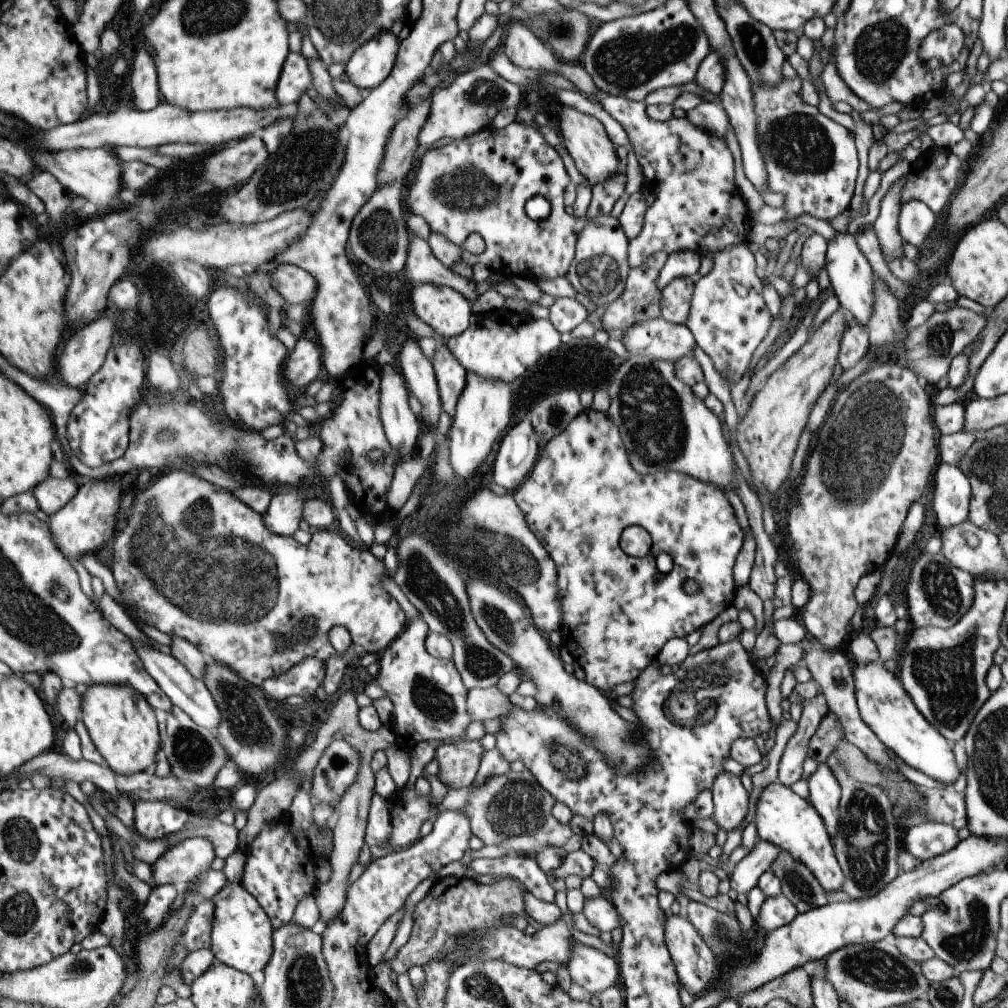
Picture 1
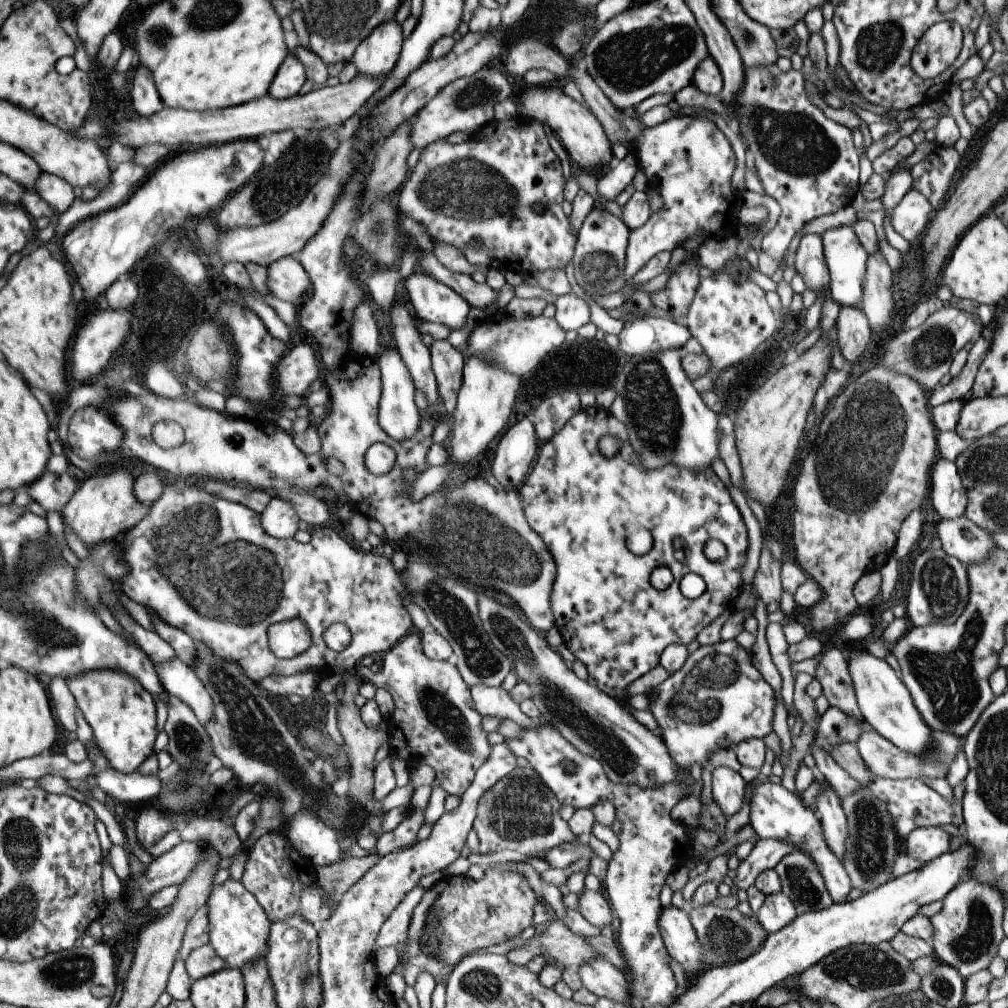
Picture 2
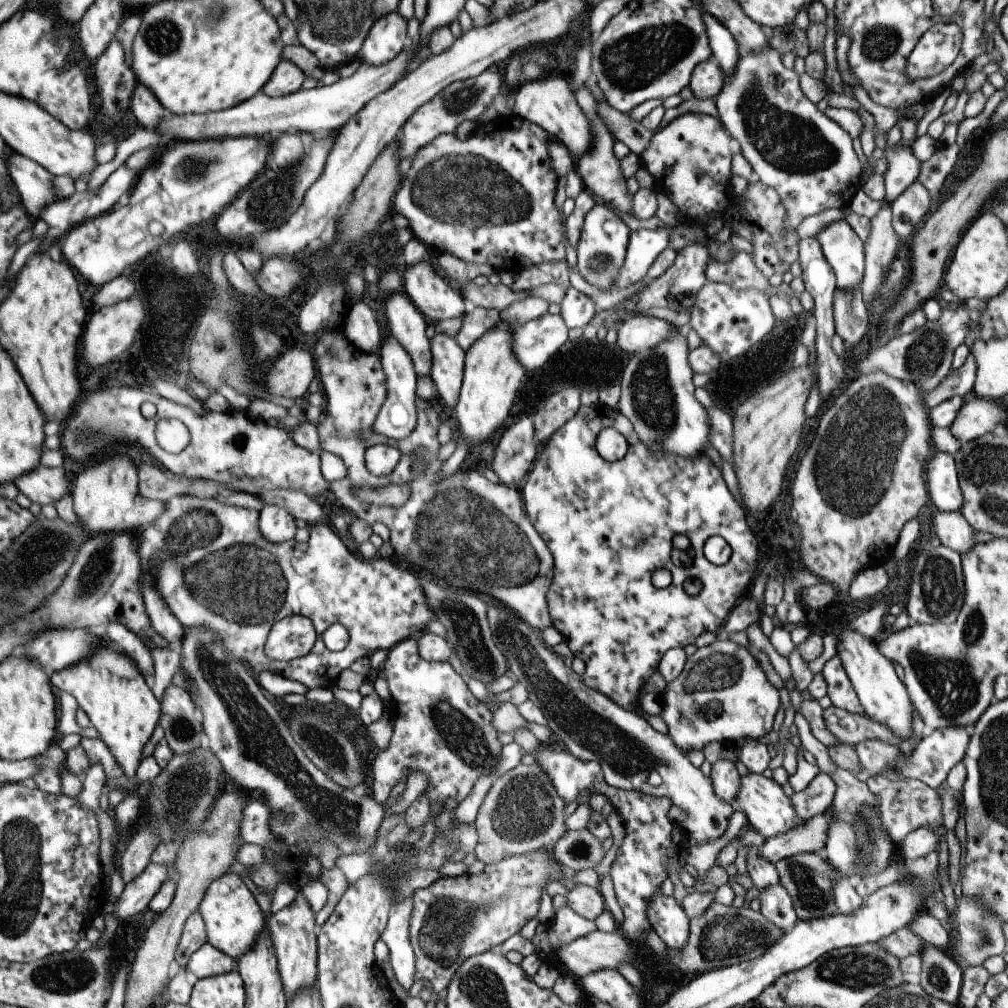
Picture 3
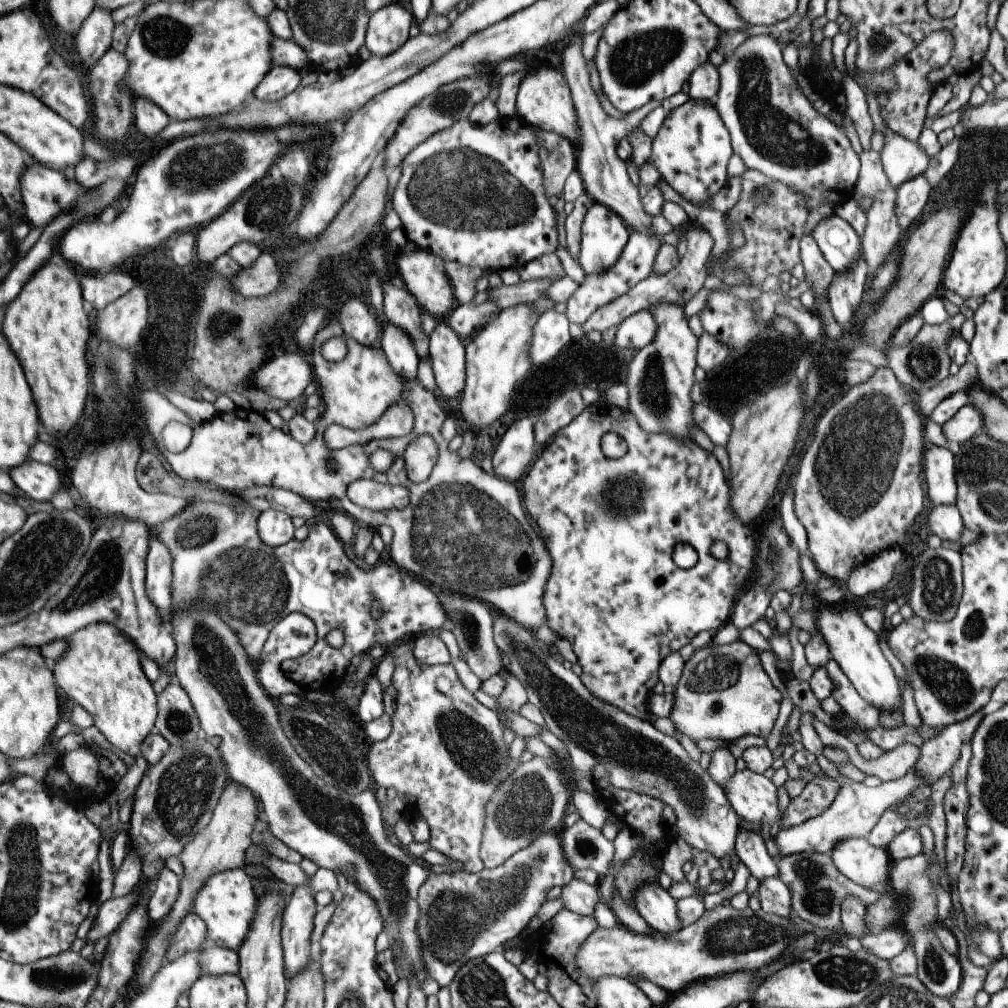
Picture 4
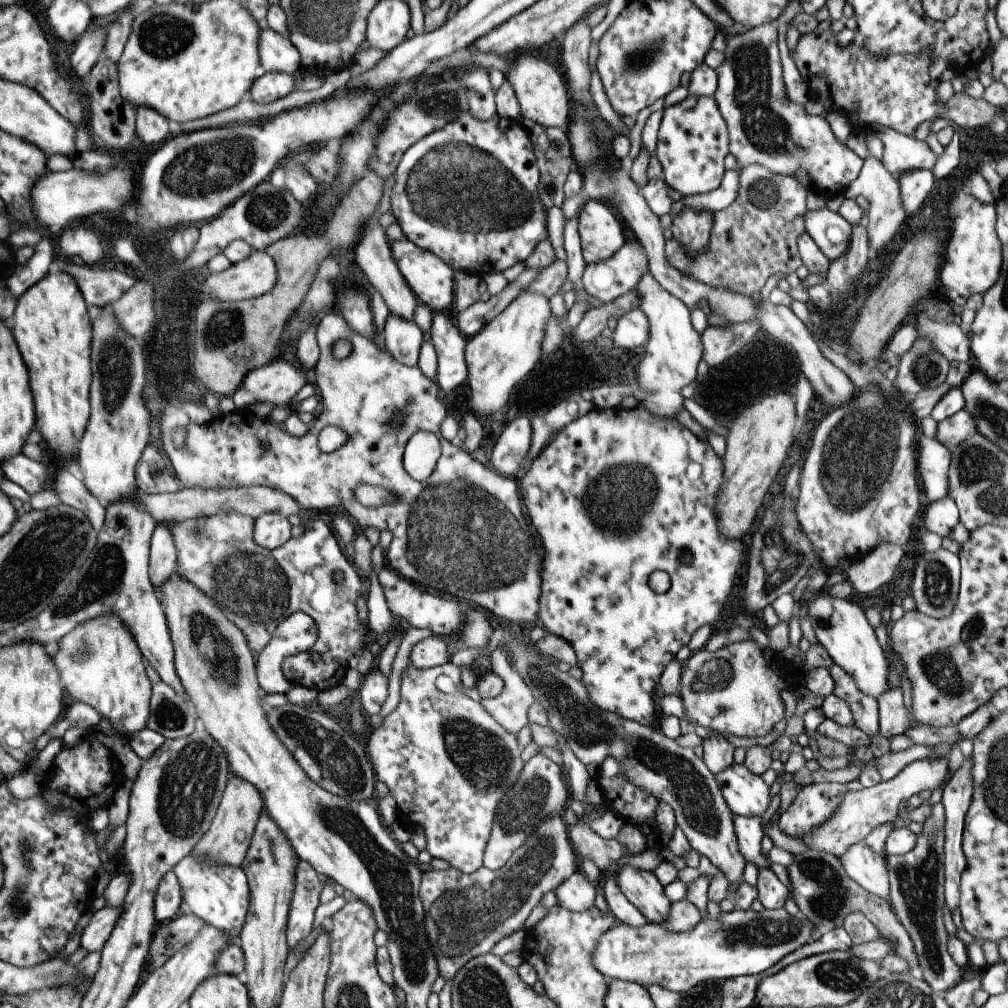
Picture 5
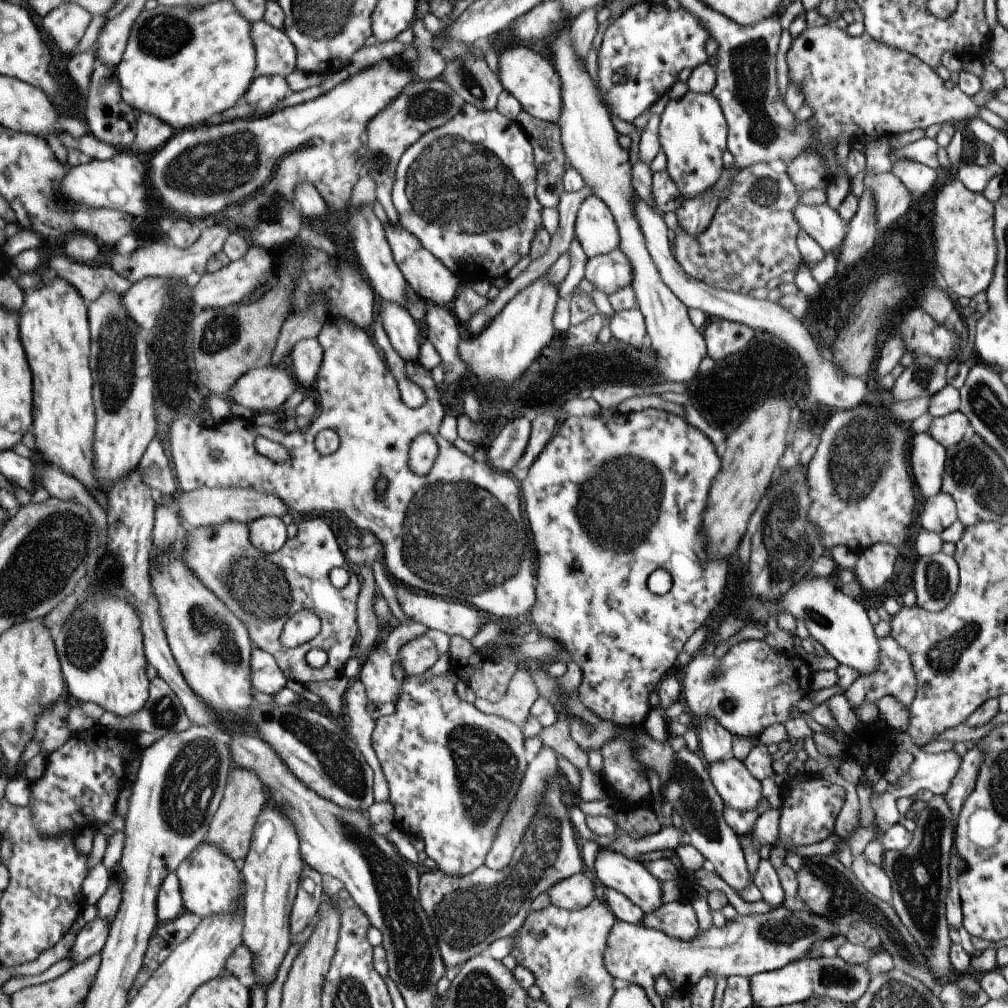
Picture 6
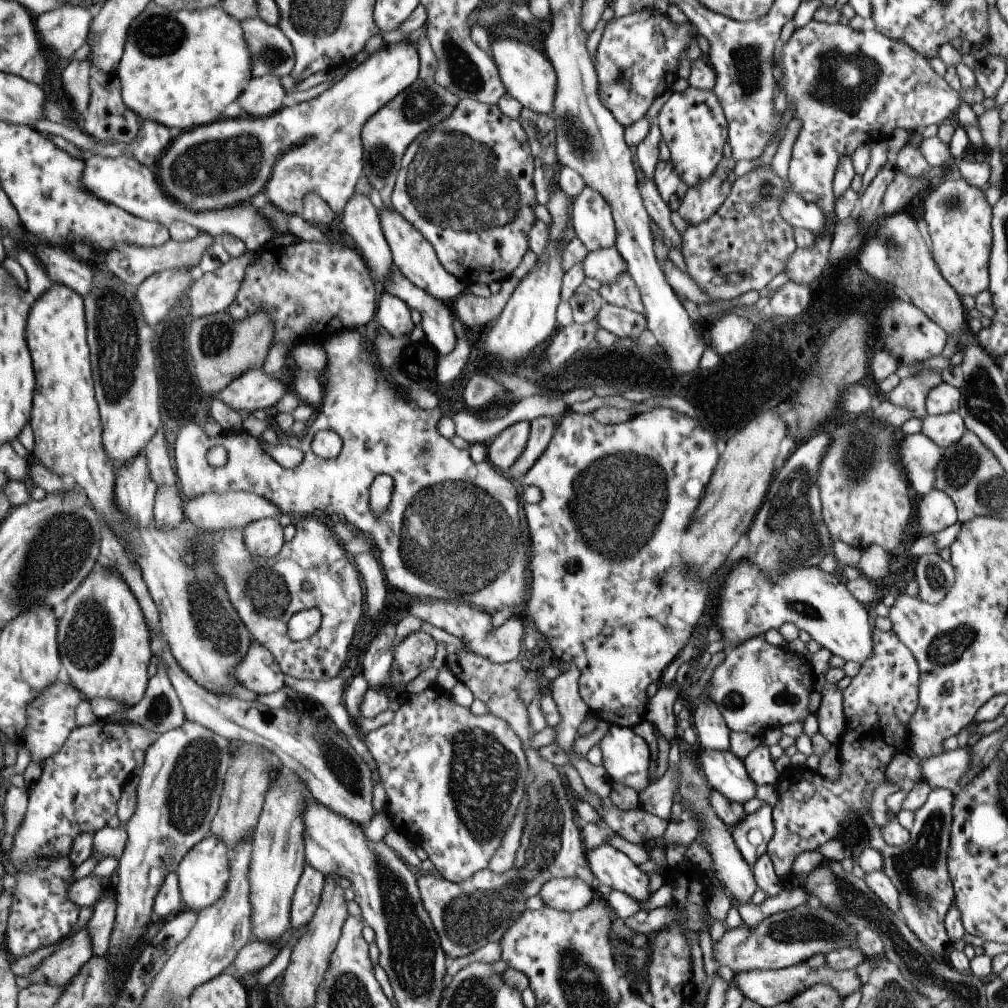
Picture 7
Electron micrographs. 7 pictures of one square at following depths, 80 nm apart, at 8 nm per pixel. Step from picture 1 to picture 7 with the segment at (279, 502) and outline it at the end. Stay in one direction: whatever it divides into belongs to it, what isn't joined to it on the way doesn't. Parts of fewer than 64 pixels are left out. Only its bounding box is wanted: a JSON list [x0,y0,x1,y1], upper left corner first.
[243,518,282,558]

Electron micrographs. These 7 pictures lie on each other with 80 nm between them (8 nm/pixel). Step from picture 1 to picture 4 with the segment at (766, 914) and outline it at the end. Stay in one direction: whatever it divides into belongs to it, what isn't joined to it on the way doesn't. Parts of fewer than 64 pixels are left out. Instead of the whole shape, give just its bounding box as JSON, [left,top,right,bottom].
[755,877,790,917]

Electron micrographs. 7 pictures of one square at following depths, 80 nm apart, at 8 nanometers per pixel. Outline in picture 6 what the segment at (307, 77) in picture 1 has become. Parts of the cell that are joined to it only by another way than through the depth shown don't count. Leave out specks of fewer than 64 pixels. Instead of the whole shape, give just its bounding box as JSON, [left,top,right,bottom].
[243,74,289,114]

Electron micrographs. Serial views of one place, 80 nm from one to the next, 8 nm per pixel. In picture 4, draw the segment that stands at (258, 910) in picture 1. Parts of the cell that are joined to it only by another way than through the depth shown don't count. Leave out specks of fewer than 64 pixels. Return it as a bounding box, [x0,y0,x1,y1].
[194,867,257,952]

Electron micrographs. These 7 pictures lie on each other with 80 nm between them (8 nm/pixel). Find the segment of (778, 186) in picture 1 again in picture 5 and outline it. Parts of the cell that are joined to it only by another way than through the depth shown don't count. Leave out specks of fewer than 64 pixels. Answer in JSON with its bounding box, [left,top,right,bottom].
[712,22,863,198]

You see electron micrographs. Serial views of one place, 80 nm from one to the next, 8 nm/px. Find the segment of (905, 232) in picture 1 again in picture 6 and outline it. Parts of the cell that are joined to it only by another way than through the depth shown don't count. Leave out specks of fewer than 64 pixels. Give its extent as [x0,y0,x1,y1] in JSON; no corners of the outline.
[890,158,935,203]

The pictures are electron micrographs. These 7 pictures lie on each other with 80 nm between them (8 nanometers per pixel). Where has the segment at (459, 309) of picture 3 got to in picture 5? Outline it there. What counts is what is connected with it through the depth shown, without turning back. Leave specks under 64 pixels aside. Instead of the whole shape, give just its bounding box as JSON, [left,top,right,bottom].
[389,235,454,312]

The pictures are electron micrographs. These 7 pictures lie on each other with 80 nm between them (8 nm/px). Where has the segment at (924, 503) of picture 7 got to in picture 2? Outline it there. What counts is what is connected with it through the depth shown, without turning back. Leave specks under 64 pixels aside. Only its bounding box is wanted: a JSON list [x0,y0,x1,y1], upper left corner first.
[936,515,995,566]

